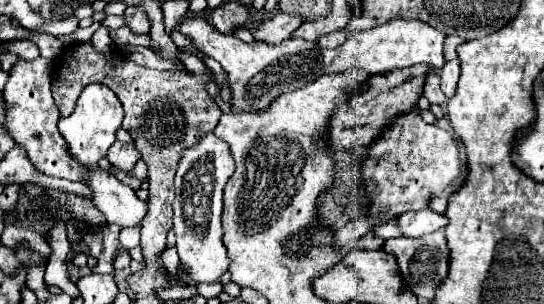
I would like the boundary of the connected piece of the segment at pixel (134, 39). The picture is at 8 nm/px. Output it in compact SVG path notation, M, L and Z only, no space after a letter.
M128 26L120 27L117 30L110 30L110 37L118 46L143 46L151 49L151 41L147 34L134 34Z

